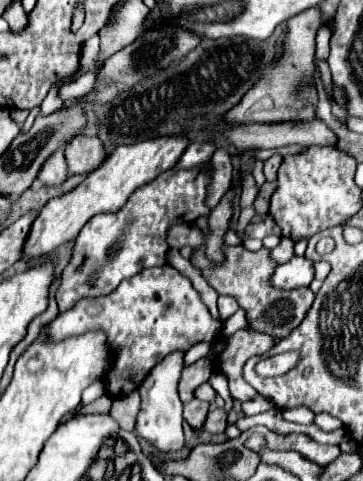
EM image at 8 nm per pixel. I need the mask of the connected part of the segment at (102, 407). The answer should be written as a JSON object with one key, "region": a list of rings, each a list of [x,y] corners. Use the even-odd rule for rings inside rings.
{"region":[[[103,395],[103,397],[99,397],[97,401],[93,401],[93,403],[89,403],[89,405],[81,405],[81,407],[73,413],[73,417],[79,417],[79,415],[83,415],[83,413],[107,413],[109,407],[111,407],[111,399],[109,399],[107,395]]]}

